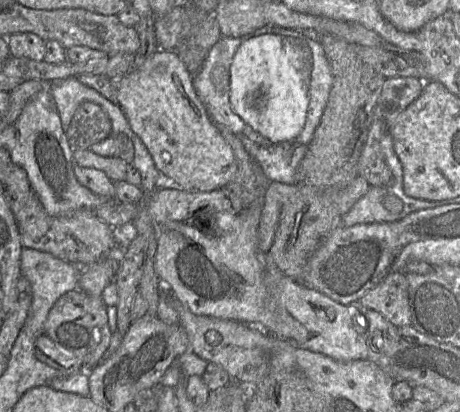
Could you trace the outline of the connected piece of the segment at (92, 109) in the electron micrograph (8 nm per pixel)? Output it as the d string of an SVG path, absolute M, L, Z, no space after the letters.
M84 101L76 109L68 129L65 131L73 150L89 149L111 135L112 124L97 104Z

